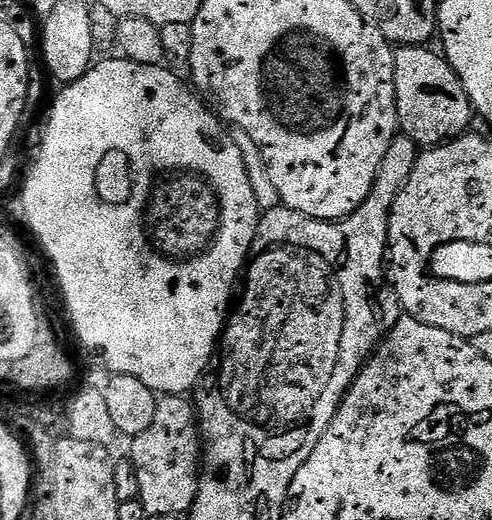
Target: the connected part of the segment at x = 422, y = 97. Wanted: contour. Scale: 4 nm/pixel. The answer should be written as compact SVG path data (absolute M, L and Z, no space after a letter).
M402 45L395 50L396 55L396 110L400 116L400 129L403 136L414 139L417 146L431 147L443 145L469 132L468 125L474 121L474 110L466 91L462 87L460 77L448 66L447 60L439 52L431 53L431 48L418 45Z

